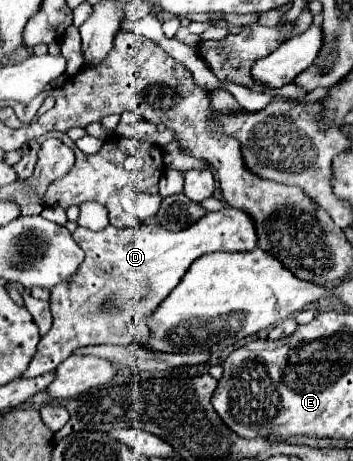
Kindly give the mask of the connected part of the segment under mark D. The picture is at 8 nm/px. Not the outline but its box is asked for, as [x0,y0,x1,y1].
[23,205,257,377]

